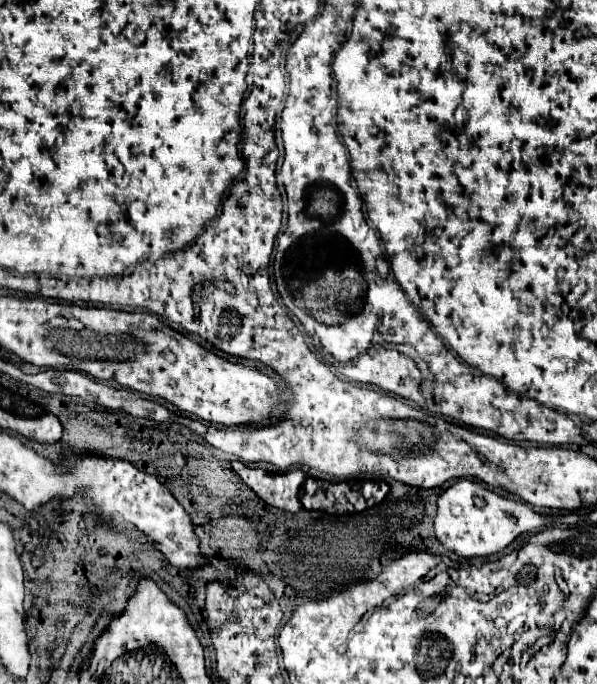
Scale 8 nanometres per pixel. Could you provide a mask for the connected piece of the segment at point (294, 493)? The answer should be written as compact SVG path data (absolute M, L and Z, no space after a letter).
M232 461L232 469L268 505L290 513L298 513L302 509L300 489L306 479L304 471L290 469L284 473L272 473L258 467L246 467L240 461Z

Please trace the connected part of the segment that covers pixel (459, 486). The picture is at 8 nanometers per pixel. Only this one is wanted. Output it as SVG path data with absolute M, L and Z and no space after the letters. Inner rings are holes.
M462 479L450 485L438 497L434 535L450 553L456 553L458 557L464 559L472 559L472 557L494 555L504 547L508 547L518 535L548 527L548 523L552 523L552 517L532 511L530 505L500 497L476 481Z

